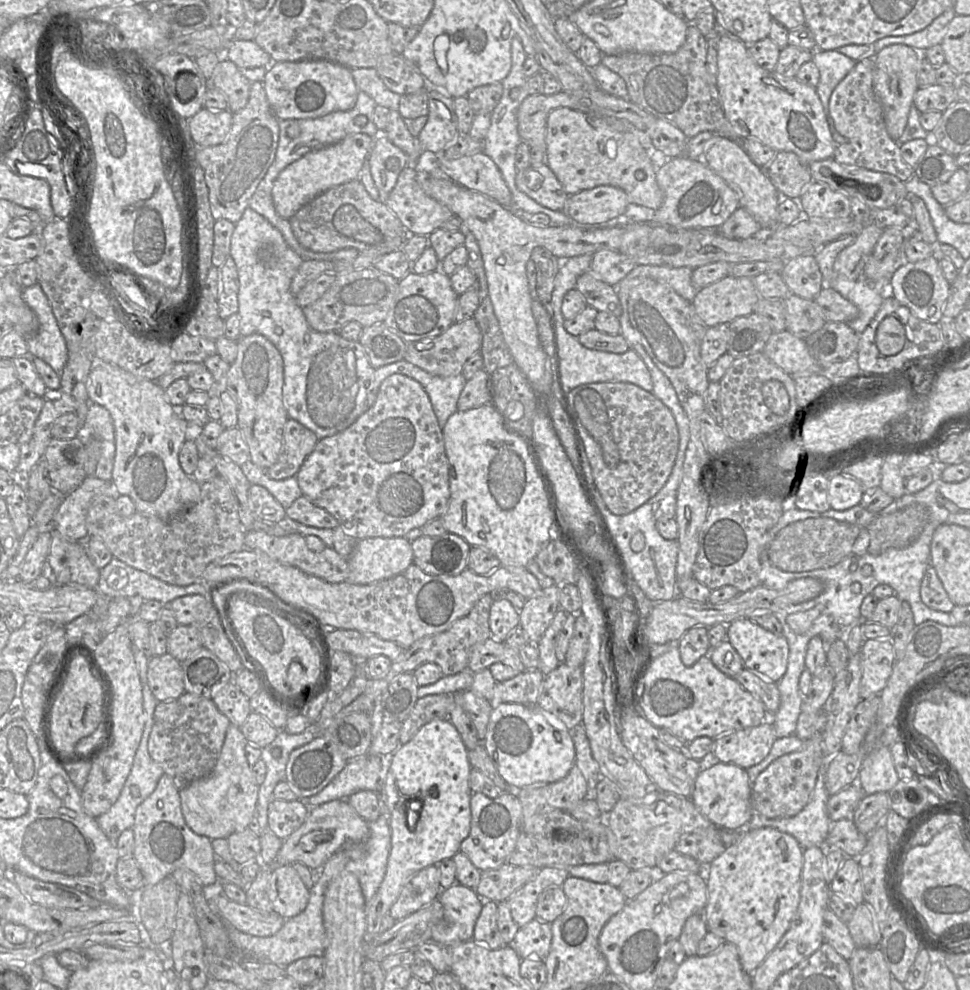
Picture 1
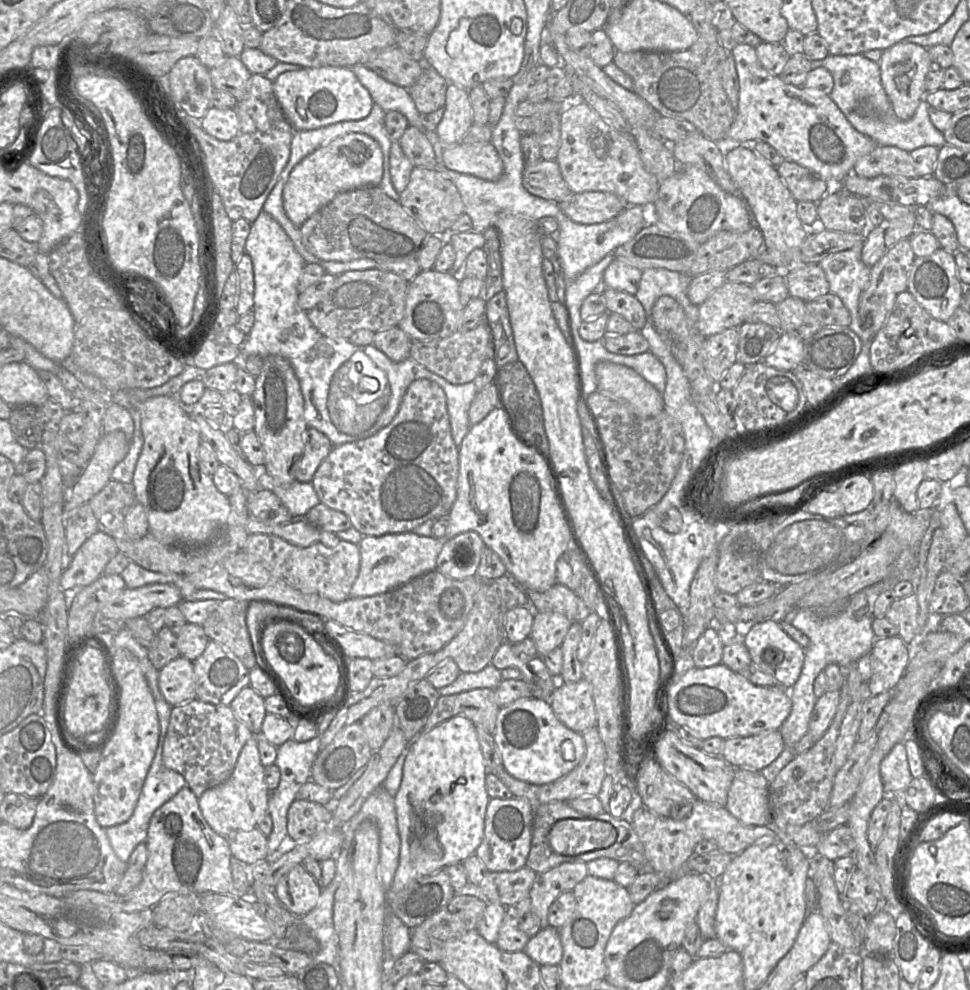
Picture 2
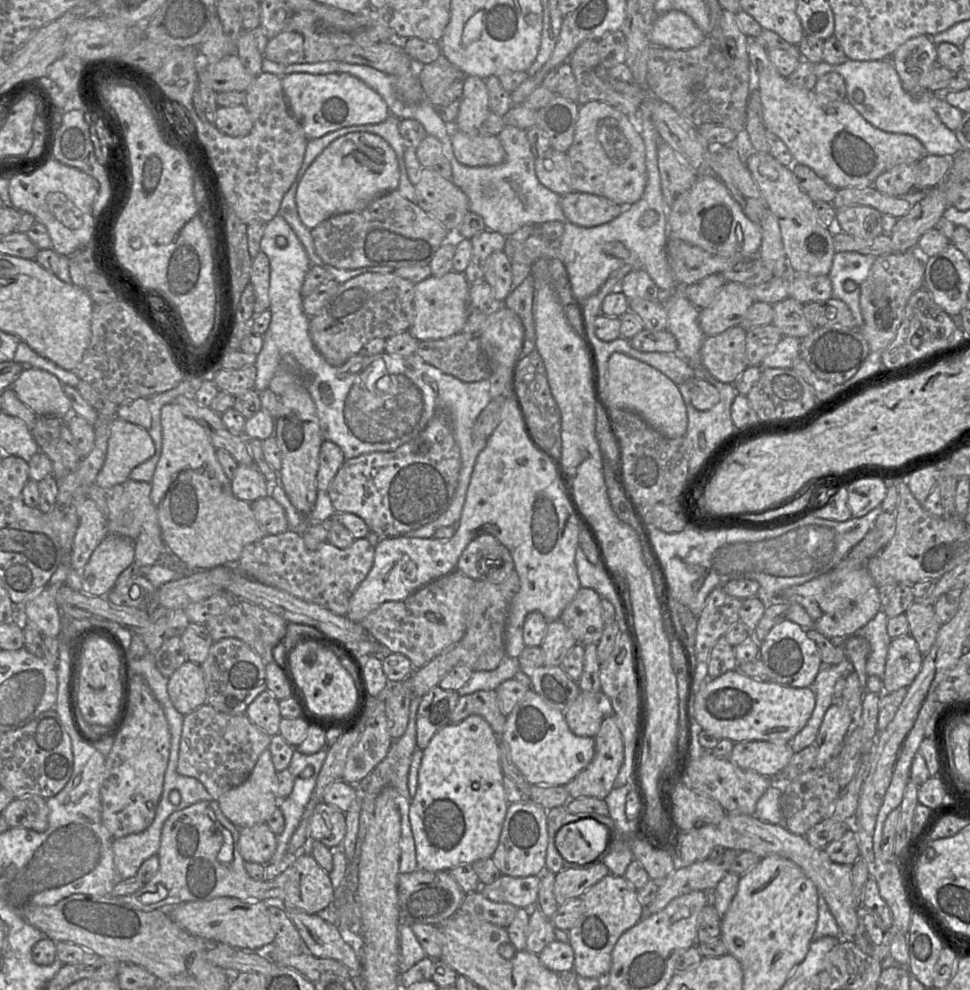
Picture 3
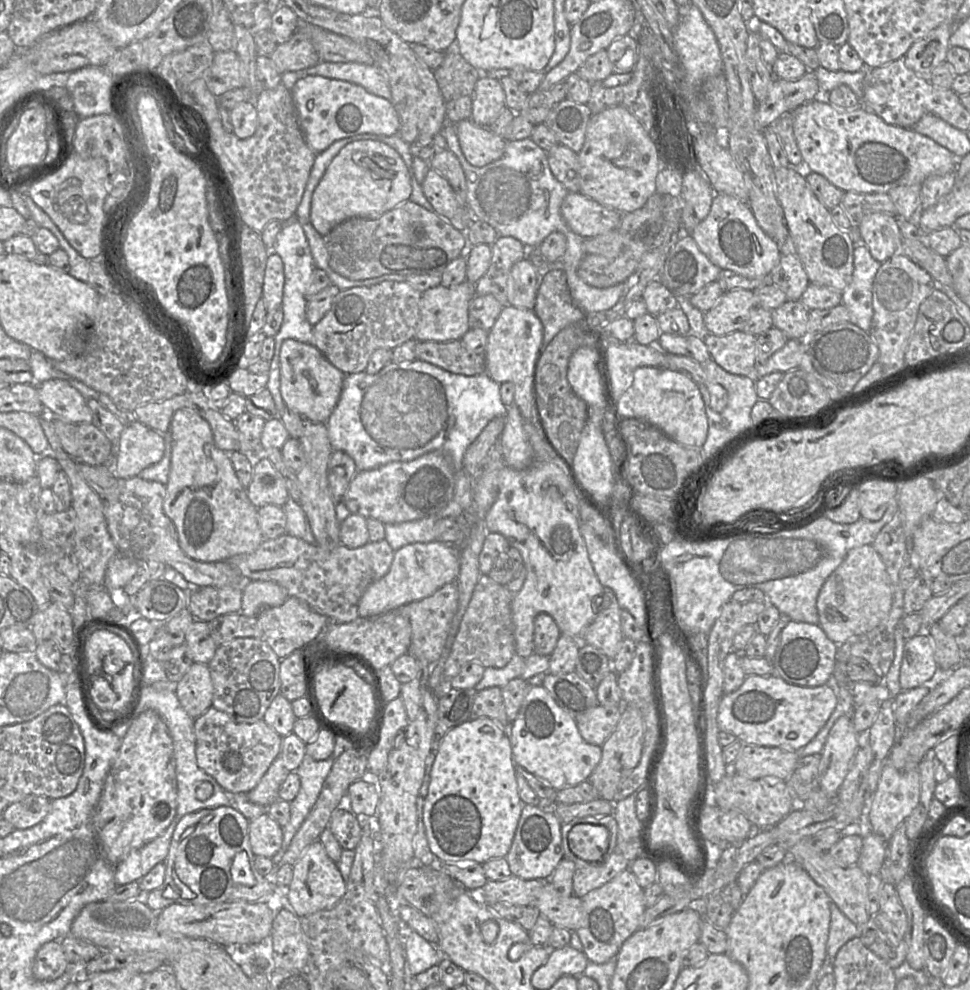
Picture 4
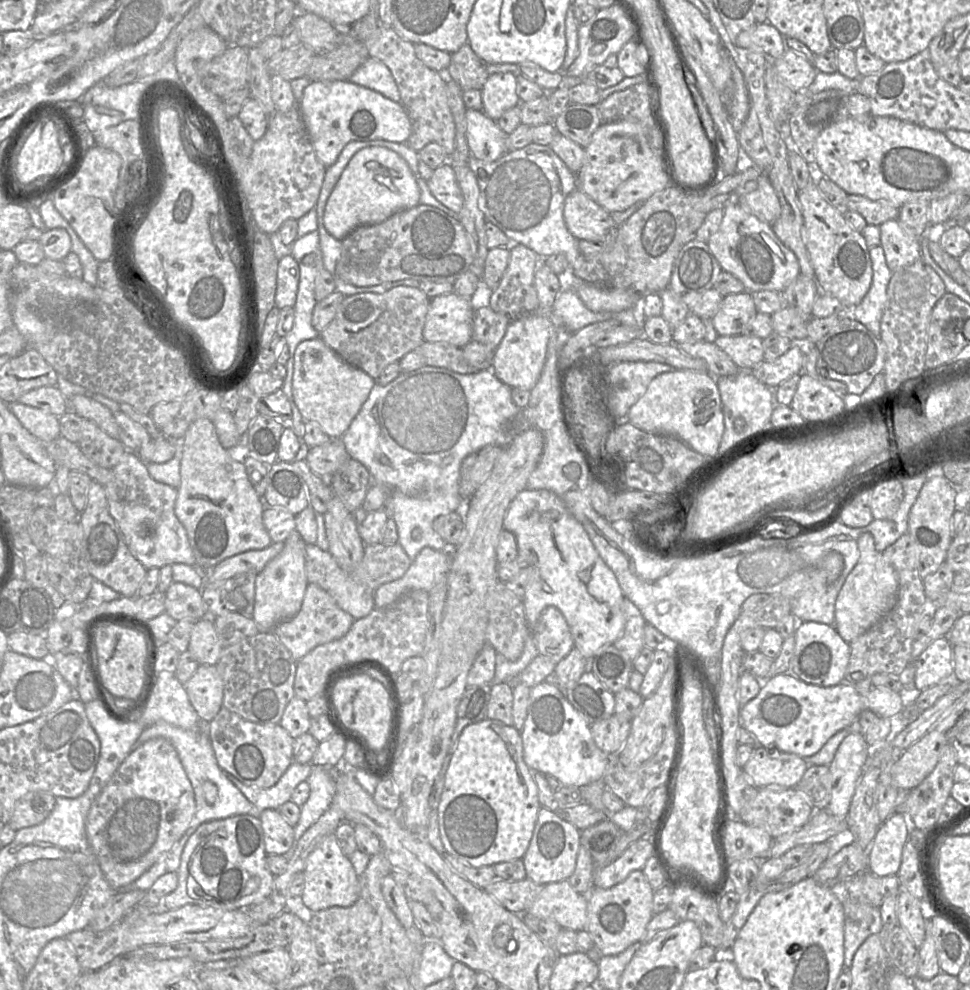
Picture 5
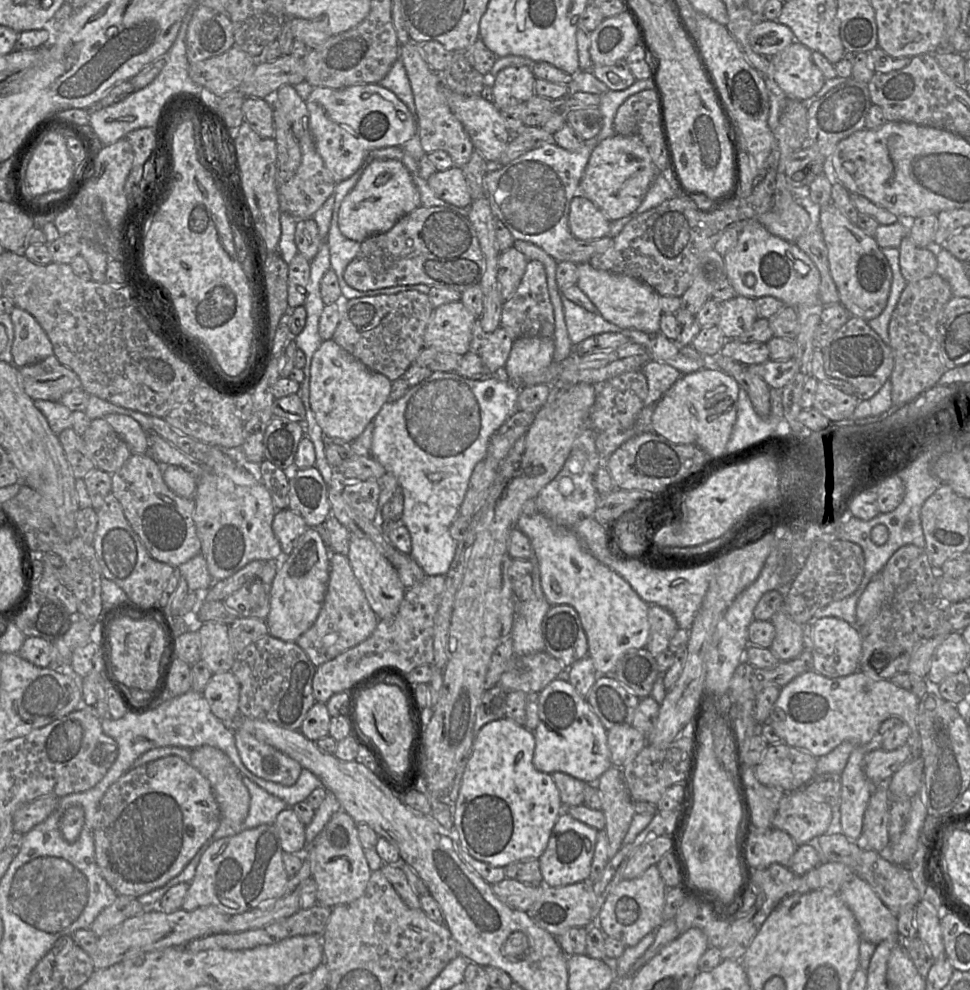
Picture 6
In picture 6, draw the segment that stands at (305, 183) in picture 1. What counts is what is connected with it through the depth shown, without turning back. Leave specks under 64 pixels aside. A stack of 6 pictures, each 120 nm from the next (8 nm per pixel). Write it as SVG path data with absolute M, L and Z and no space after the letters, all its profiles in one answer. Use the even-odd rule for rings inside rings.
M395 159L369 162L354 188L344 197L338 211L341 233L353 241L389 231L399 219L419 206L420 193L405 165Z

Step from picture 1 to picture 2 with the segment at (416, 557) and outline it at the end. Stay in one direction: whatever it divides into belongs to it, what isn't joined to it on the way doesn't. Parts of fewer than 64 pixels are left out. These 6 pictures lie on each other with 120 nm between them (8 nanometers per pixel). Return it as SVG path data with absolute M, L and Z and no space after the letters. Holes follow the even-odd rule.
M478 533L459 534L444 543L437 558L436 571L455 580L477 576L484 548L485 543Z

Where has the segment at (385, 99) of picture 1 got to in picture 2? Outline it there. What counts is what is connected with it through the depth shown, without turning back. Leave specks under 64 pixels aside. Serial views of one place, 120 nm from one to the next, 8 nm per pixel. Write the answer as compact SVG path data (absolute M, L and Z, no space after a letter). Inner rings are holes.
M356 64L350 69L369 91L375 104L379 105L385 112L402 113L411 126L423 129L422 115L417 110L408 88L388 82L363 64Z

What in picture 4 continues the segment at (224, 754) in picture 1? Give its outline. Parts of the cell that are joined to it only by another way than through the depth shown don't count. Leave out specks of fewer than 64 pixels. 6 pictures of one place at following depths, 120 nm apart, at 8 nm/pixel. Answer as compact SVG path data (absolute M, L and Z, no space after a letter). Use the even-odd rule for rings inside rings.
M276 758L255 788L246 793L248 799L256 804L269 807L278 800L278 791L288 775L281 758Z

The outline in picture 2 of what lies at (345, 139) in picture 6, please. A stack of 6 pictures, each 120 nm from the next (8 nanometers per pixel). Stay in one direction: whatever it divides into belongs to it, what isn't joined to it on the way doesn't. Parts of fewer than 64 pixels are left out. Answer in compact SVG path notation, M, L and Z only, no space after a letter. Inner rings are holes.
M303 67L286 71L273 81L275 96L296 130L313 130L343 121L366 118L374 106L369 91L350 67Z

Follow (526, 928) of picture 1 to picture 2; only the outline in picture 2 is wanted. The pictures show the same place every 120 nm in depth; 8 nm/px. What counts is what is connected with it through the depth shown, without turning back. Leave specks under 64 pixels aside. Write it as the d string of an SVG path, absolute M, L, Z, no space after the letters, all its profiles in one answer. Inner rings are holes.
M546 925L532 936L524 952L538 965L559 965L563 957L563 945L557 929Z

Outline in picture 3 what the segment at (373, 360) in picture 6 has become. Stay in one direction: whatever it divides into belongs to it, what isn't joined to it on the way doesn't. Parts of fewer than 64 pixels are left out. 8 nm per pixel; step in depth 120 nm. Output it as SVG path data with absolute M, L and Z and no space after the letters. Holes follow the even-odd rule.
M363 273L342 283L323 308L310 317L310 337L328 363L341 366L359 354L363 346L374 338L388 339L409 331L414 320L415 284L394 274Z

